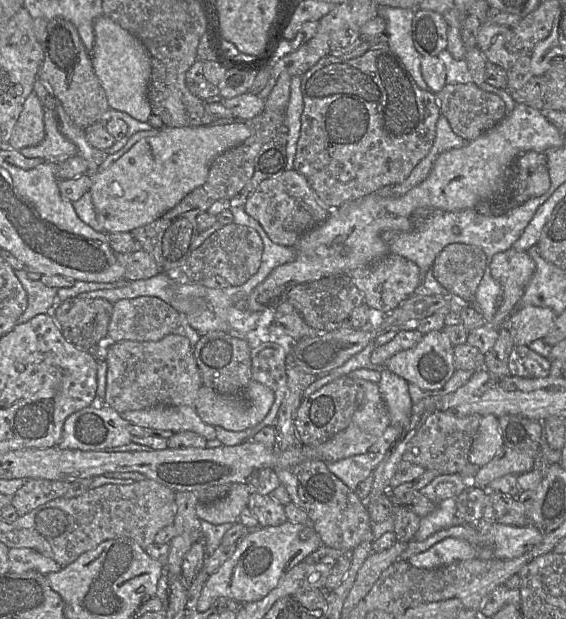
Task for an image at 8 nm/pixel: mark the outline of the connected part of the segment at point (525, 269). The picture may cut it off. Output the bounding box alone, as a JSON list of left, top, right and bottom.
[485,247,535,330]

